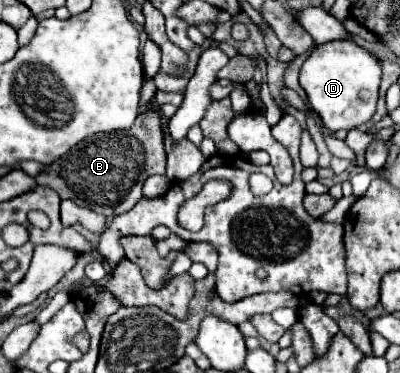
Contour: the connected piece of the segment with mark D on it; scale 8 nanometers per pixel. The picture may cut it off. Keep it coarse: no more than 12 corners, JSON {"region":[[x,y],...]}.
{"region":[[352,41],[316,47],[300,87],[328,131],[376,113],[380,61]]}

